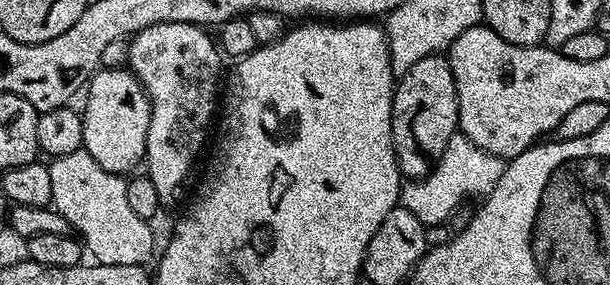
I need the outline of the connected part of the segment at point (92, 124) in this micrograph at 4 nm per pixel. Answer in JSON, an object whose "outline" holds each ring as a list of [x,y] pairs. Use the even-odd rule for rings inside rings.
{"outline":[[[99,69],[90,79],[84,90],[86,107],[81,107],[82,149],[104,168],[104,172],[129,175],[143,165],[148,144],[148,126],[150,124],[150,98],[135,74],[129,69],[106,70]]]}

